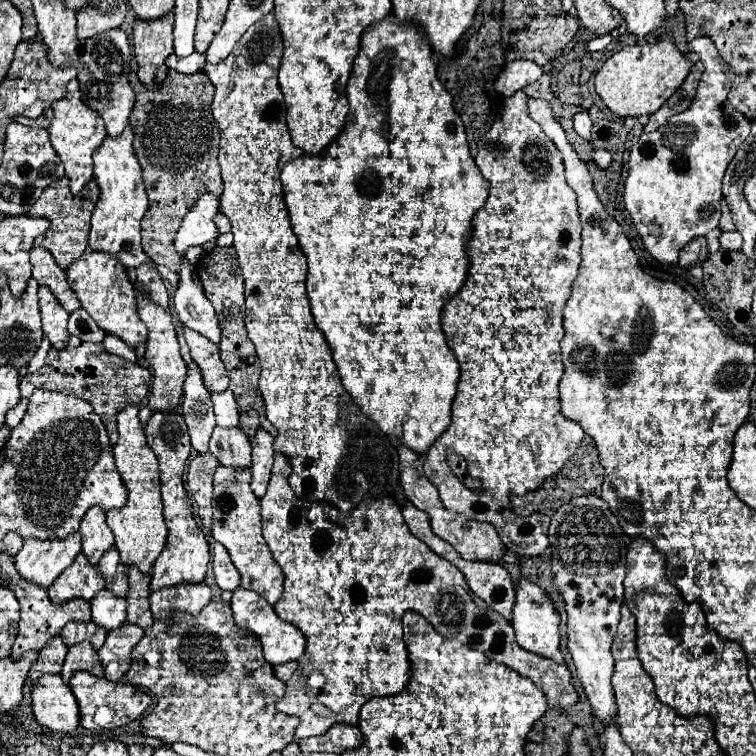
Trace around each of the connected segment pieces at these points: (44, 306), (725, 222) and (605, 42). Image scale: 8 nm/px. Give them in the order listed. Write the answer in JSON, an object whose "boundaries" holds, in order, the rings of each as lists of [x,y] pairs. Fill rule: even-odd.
{"boundaries":[[[[40,287],[40,311],[42,311],[42,329],[44,335],[50,339],[54,349],[62,349],[68,343],[68,313],[56,301],[50,289]]],[[[722,199],[722,201],[720,201],[720,209],[722,209],[720,229],[722,229],[722,231],[734,231],[736,227],[734,227],[734,221],[732,221],[732,217],[730,217],[730,209],[728,209],[728,203],[726,203],[726,199]]],[[[610,34],[604,36],[597,36],[592,41],[588,41],[586,49],[588,51],[602,51],[604,50],[613,40],[613,36]]]]}

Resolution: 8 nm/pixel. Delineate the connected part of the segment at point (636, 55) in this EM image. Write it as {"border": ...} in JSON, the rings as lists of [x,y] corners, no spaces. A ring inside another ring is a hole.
{"border":[[[662,37],[654,45],[634,45],[614,53],[596,73],[596,93],[618,117],[652,115],[680,87],[690,69],[692,63],[676,49],[672,39]]]}

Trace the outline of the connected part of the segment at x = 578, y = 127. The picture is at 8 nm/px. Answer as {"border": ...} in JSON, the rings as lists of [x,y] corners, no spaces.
{"border":[[[580,109],[574,115],[574,131],[582,137],[582,139],[590,139],[590,131],[592,131],[592,121],[586,109]]]}

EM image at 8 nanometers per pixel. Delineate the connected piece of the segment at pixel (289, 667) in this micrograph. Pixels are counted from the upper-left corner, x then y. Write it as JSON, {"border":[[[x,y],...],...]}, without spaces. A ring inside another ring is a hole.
{"border":[[[296,661],[280,663],[280,665],[276,665],[276,667],[274,667],[274,673],[276,673],[276,677],[278,677],[278,679],[288,681],[288,679],[290,679],[290,675],[296,671],[296,667],[298,667],[298,663],[296,663]]]}

